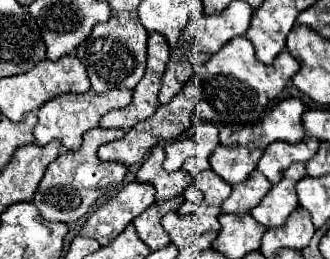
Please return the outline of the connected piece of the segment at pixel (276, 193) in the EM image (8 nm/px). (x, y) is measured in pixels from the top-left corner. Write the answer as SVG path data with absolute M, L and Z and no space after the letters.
M295 162L287 168L283 174L283 180L271 188L271 192L261 200L259 206L251 210L251 216L261 222L267 228L281 226L283 220L299 206L297 194L295 194L295 184L305 178L305 164Z

